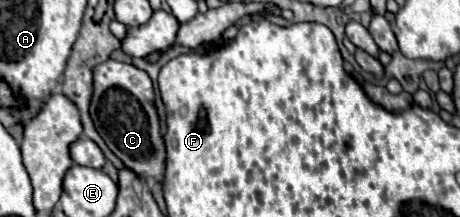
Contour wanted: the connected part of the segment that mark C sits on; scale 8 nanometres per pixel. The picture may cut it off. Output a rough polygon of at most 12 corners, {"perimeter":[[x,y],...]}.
{"perimeter":[[116,60],[94,68],[90,114],[126,168],[164,184],[152,80]]}

